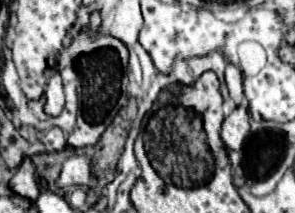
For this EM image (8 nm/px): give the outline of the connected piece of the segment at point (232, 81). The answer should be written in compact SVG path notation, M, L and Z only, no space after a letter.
M234 63L226 65L226 85L230 89L230 97L236 101L236 105L242 103L242 73Z

